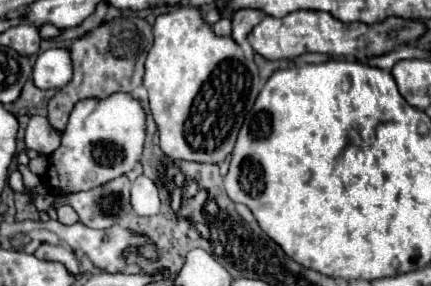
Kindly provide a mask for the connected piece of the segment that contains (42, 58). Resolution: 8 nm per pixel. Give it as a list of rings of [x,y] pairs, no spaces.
[[[52,48],[38,54],[32,70],[32,82],[40,90],[62,88],[72,78],[72,62],[68,50]]]

